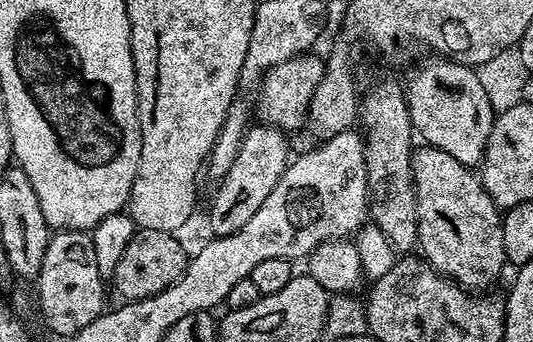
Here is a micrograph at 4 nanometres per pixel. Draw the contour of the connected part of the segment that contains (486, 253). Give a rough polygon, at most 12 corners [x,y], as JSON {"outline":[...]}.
{"outline":[[413,150],[416,242],[474,293],[506,267],[502,213],[481,178]]}

